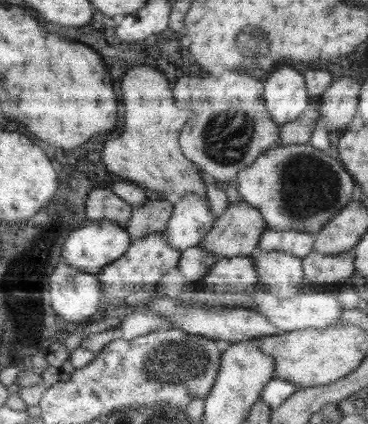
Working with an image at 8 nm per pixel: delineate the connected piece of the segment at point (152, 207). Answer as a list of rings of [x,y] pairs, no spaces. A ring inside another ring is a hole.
[[[166,199],[148,201],[146,205],[133,209],[124,227],[132,241],[153,233],[165,233],[173,209],[174,205]]]

